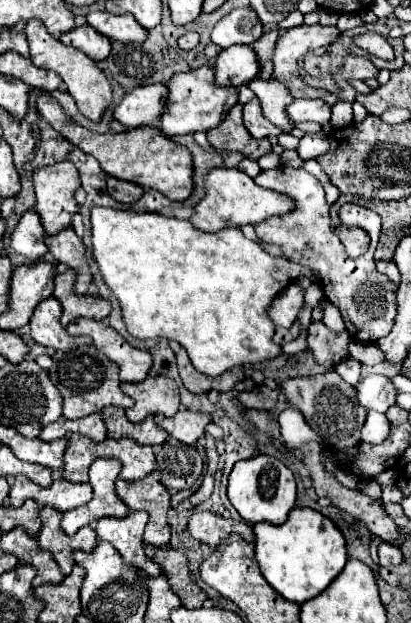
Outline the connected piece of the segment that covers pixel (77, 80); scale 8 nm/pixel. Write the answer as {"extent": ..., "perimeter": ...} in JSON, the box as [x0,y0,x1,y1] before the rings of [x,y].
{"extent":[24,19,112,121],"perimeter":[[[30,19],[24,27],[24,33],[28,37],[32,63],[40,69],[56,71],[62,77],[62,81],[68,85],[68,93],[74,97],[80,113],[92,121],[100,121],[102,111],[112,103],[112,87],[110,87],[110,81],[106,79],[106,75],[98,69],[98,65],[88,55],[74,49],[72,45],[64,45],[58,39],[54,39],[46,31],[46,27],[40,23],[40,19]]]}

